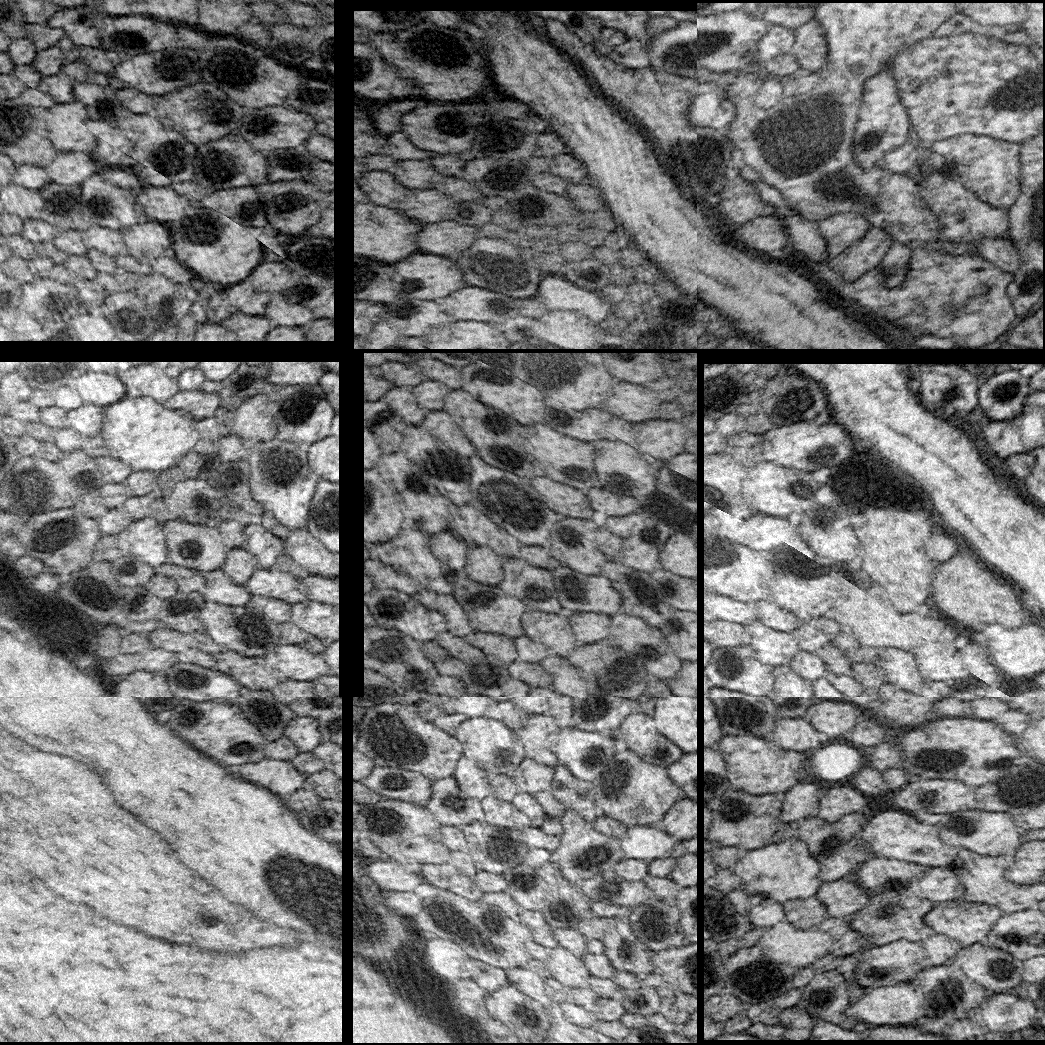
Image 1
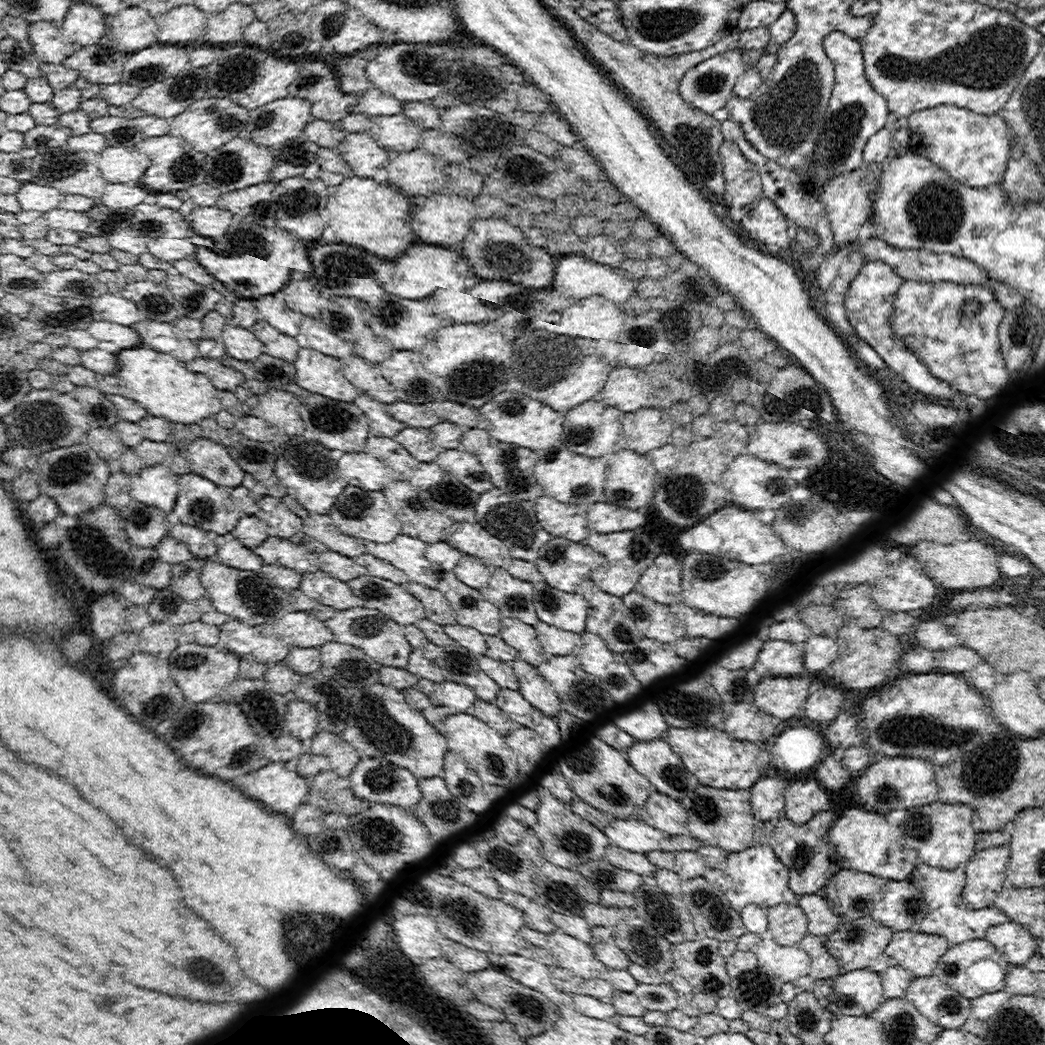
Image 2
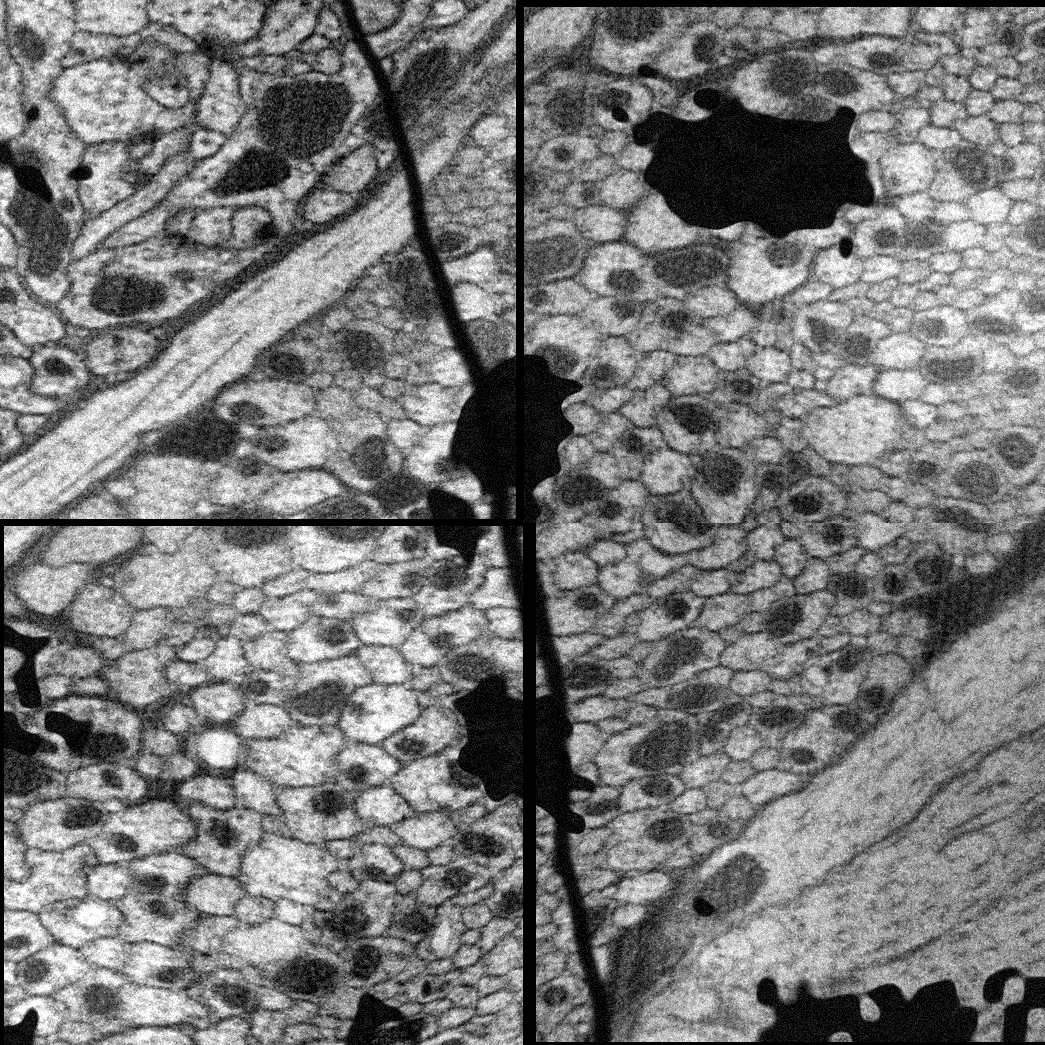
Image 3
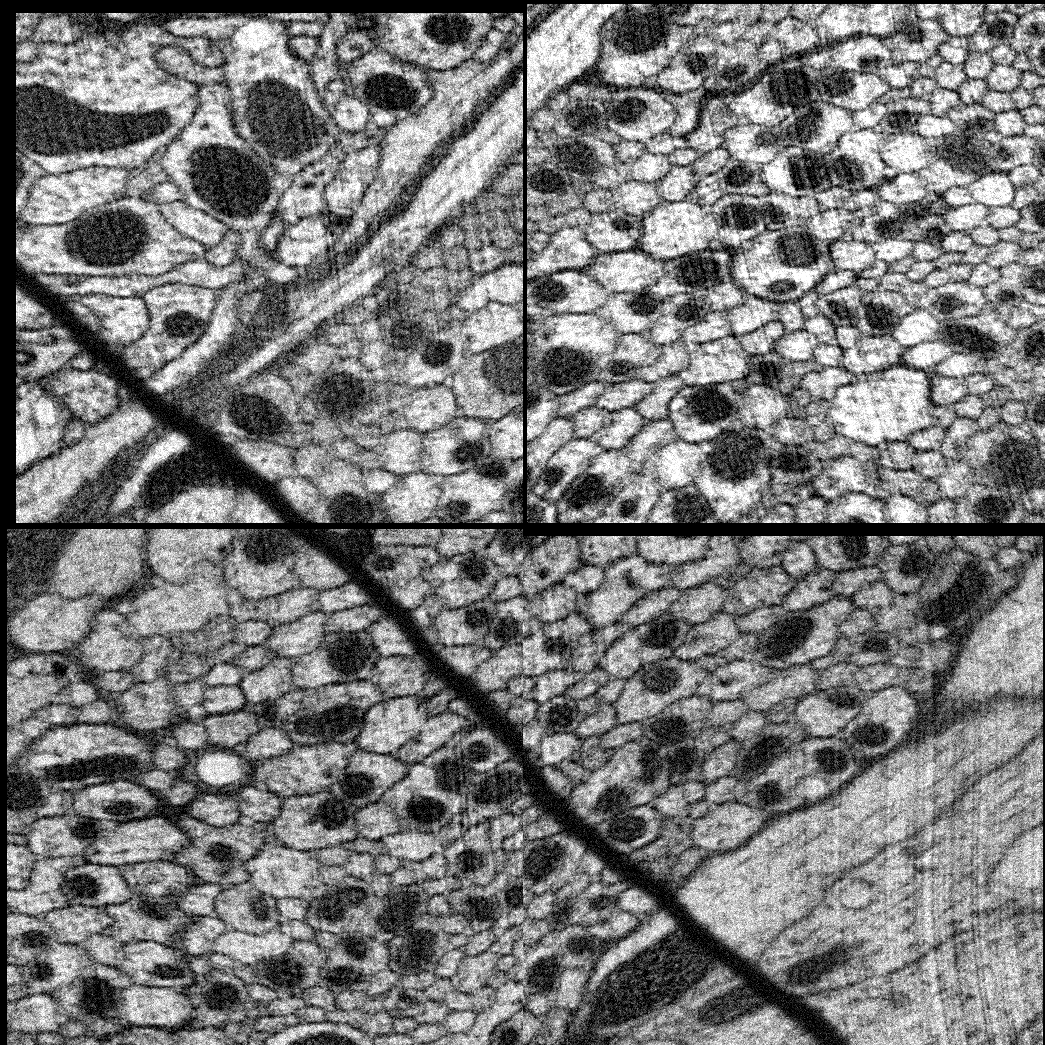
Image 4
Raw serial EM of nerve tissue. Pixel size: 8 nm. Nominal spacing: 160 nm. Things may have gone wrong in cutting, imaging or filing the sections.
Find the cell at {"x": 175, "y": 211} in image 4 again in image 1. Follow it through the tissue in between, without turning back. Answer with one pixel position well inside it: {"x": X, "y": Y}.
{"x": 843, "y": 231}

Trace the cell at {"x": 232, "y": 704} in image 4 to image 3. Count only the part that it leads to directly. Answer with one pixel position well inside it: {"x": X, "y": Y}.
{"x": 228, "y": 658}

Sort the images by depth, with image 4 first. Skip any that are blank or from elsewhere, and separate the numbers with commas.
4, 2, 1, 3

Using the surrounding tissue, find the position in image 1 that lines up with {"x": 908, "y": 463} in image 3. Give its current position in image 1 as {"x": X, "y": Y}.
{"x": 102, "y": 471}

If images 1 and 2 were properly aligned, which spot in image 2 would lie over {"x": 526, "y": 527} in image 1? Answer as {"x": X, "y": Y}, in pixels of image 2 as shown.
{"x": 519, "y": 543}

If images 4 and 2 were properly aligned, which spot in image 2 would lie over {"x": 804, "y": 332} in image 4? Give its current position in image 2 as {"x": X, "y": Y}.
{"x": 229, "y": 328}

